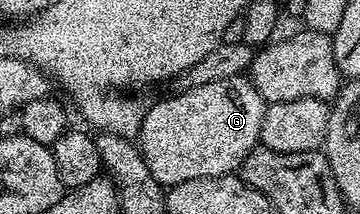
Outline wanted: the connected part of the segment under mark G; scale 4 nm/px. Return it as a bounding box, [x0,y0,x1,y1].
[136,75,268,186]

